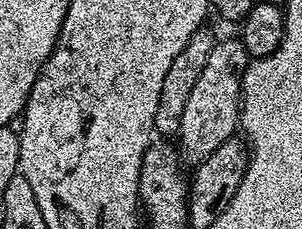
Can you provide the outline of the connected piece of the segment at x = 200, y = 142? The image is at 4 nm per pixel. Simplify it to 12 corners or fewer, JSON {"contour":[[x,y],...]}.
{"contour":[[216,41],[177,135],[184,163],[236,137],[249,55]]}

